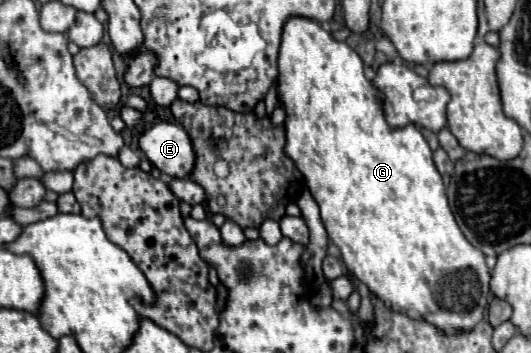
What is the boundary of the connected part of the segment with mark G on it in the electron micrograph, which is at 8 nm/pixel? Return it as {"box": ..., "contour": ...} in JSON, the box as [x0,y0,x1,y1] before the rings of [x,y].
{"box":[278,18,490,334],"contour":[[[290,18],[284,26],[284,34],[282,34],[282,46],[280,46],[280,58],[278,58],[278,94],[284,102],[286,108],[286,148],[284,152],[296,162],[298,170],[304,174],[306,184],[312,192],[312,196],[316,198],[318,206],[320,206],[320,214],[322,214],[322,222],[326,226],[326,232],[330,236],[330,240],[340,248],[340,256],[344,266],[348,268],[348,272],[360,280],[362,284],[366,284],[370,288],[370,292],[380,298],[392,312],[400,312],[406,316],[412,316],[414,320],[426,320],[428,324],[440,328],[440,332],[444,334],[452,334],[452,332],[470,332],[478,322],[482,322],[484,318],[484,310],[488,306],[488,282],[490,282],[490,270],[484,262],[484,254],[474,248],[472,244],[468,244],[468,240],[464,238],[464,234],[460,232],[452,210],[448,206],[448,198],[446,198],[446,190],[444,190],[444,182],[440,172],[434,166],[432,160],[432,150],[428,146],[428,142],[424,140],[424,136],[420,134],[420,130],[416,126],[404,126],[398,130],[392,130],[382,114],[382,102],[384,102],[384,94],[366,80],[364,76],[364,62],[362,58],[346,44],[346,42],[336,42],[318,22],[308,20],[308,18]]]}

